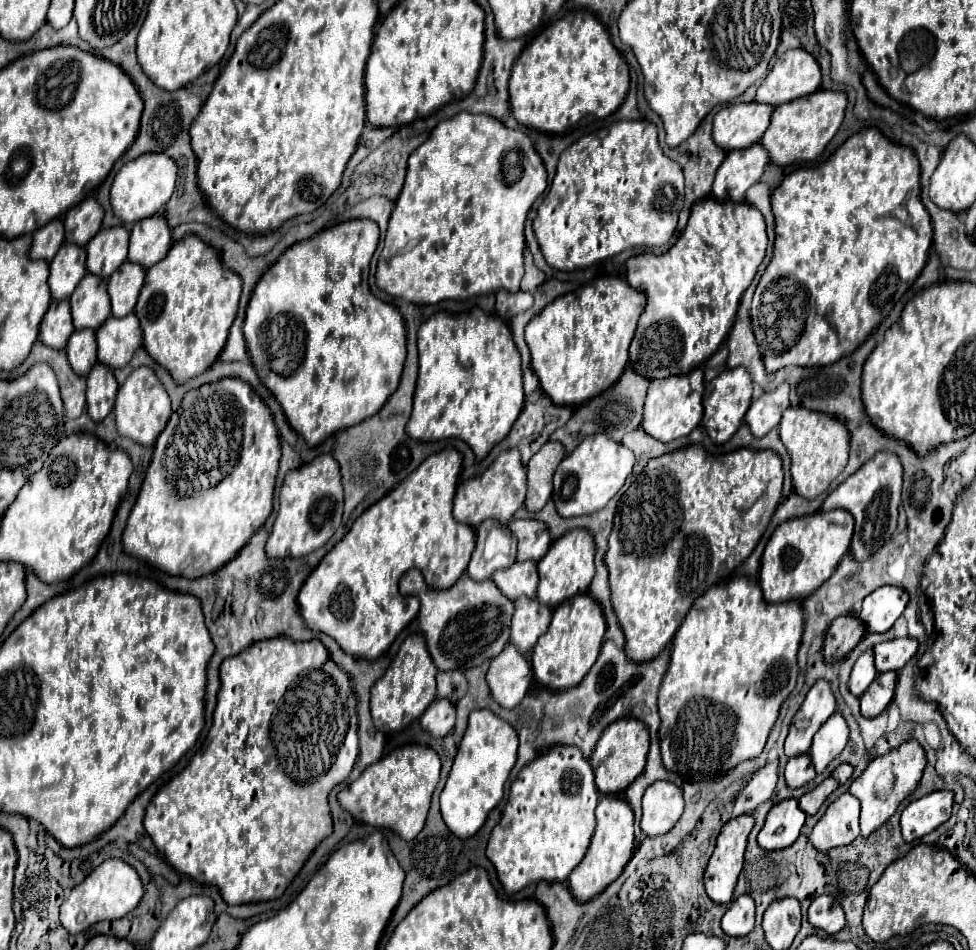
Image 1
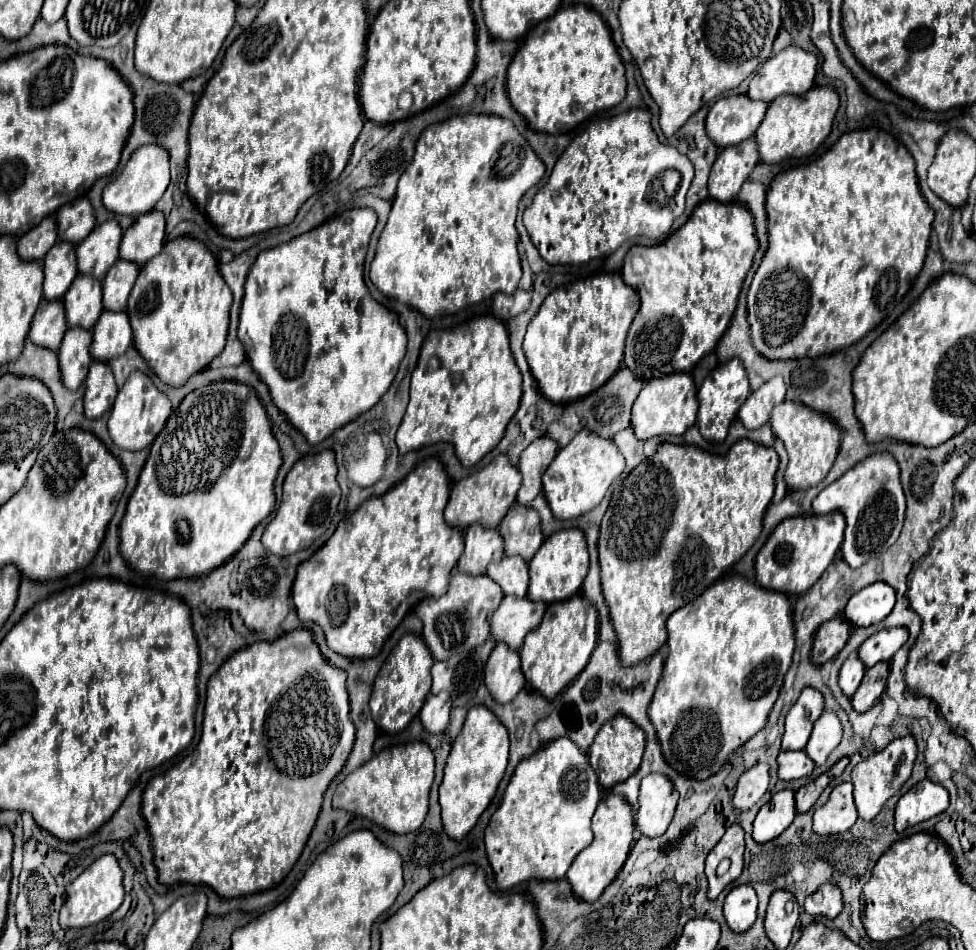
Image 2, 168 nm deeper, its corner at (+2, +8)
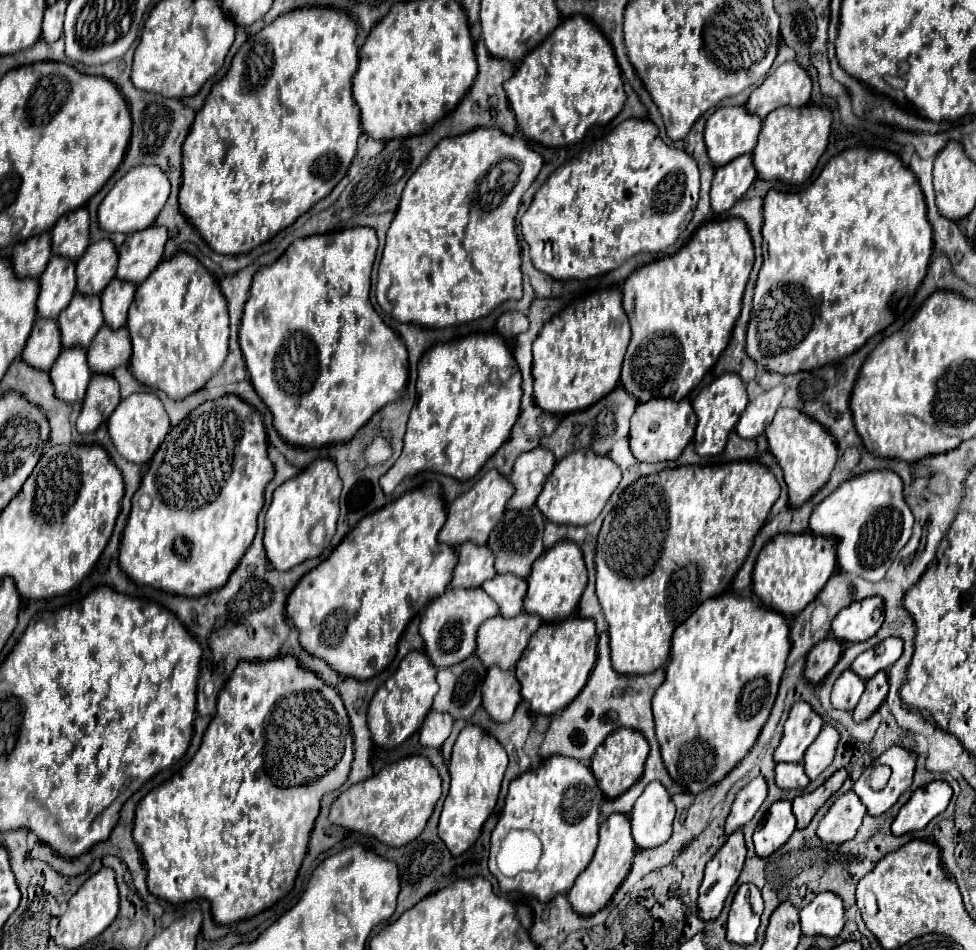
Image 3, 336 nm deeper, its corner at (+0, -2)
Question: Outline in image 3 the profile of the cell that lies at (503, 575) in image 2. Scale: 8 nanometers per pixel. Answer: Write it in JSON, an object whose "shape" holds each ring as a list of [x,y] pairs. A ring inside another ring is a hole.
{"shape":[[[498,574],[492,580],[486,580],[482,588],[494,602],[498,602],[500,616],[512,618],[522,612],[522,600],[528,588],[526,580],[514,574]]]}

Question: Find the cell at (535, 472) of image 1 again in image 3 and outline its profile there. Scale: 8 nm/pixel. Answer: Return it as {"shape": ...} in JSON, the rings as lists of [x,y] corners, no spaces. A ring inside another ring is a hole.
{"shape":[[[540,446],[518,456],[518,460],[514,462],[514,470],[510,474],[510,484],[514,486],[514,494],[506,504],[506,508],[508,510],[532,508],[554,464],[556,464],[554,454],[550,454]]]}

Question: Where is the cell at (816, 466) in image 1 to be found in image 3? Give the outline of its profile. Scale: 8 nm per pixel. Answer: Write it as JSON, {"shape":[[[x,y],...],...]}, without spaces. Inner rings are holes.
{"shape":[[[778,408],[772,424],[766,428],[768,448],[774,454],[776,462],[780,464],[784,472],[784,480],[788,486],[788,504],[792,508],[802,506],[806,500],[810,500],[830,478],[830,472],[836,466],[838,454],[836,454],[836,442],[822,428],[814,418],[802,414],[800,410],[792,408]]]}

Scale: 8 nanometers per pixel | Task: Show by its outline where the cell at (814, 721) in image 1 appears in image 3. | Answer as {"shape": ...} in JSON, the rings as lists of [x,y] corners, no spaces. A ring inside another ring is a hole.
{"shape":[[[796,702],[784,724],[782,740],[774,752],[776,762],[802,762],[804,752],[822,730],[822,718],[806,702]]]}

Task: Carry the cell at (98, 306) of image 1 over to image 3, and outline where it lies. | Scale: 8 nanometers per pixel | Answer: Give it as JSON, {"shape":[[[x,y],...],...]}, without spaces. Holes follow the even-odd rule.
{"shape":[[[76,294],[68,304],[68,308],[60,312],[58,318],[62,348],[72,348],[72,346],[88,348],[90,340],[96,336],[102,324],[104,318],[100,310],[100,298]]]}

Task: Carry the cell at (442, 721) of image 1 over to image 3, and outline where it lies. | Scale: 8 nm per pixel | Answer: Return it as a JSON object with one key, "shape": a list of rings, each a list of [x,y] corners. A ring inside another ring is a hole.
{"shape":[[[430,710],[422,728],[420,728],[420,744],[430,748],[440,748],[452,730],[452,716],[446,712]]]}

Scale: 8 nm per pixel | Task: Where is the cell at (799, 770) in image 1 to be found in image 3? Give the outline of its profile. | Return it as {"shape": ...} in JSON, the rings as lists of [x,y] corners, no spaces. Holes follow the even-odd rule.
{"shape":[[[780,762],[776,764],[776,786],[782,790],[792,790],[792,788],[806,788],[810,778],[804,772],[802,764],[788,764],[788,762]]]}

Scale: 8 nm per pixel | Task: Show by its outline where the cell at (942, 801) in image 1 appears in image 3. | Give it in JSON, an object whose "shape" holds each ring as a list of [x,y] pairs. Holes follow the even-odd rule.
{"shape":[[[934,780],[918,788],[912,798],[900,808],[892,822],[892,832],[902,836],[912,830],[922,830],[932,818],[942,814],[952,798],[952,788],[946,780]]]}

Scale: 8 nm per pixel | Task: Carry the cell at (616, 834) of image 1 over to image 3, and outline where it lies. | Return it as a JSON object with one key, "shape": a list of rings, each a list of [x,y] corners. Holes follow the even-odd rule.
{"shape":[[[612,814],[608,820],[604,820],[600,824],[600,842],[596,846],[596,854],[594,854],[592,862],[582,872],[582,876],[578,876],[572,890],[568,892],[568,900],[570,900],[572,908],[582,916],[592,916],[592,914],[600,912],[610,902],[614,892],[620,888],[624,878],[628,876],[634,854],[636,854],[636,844],[632,840],[628,816]]]}

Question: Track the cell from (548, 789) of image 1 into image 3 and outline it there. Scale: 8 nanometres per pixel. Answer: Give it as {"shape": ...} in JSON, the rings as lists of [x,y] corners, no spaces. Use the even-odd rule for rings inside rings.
{"shape":[[[550,756],[538,768],[528,770],[516,780],[512,780],[502,816],[492,832],[490,858],[488,858],[490,872],[498,878],[500,888],[504,892],[518,890],[542,902],[550,902],[556,894],[568,892],[574,880],[578,878],[578,874],[590,864],[594,856],[598,844],[602,802],[604,802],[604,794],[598,788],[590,768],[584,766],[580,760],[568,756]],[[514,828],[534,830],[542,840],[544,854],[536,872],[518,874],[516,878],[506,878],[500,874],[496,866],[496,852],[500,848],[502,838]]]}

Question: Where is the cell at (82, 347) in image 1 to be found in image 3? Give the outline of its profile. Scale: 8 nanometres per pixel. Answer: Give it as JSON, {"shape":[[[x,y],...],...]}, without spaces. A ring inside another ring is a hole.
{"shape":[[[78,346],[64,348],[50,370],[54,394],[70,404],[84,400],[90,378],[92,372],[86,364],[86,350]]]}

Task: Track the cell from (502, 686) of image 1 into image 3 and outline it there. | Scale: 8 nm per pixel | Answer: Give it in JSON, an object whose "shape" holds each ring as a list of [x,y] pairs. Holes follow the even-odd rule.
{"shape":[[[490,668],[488,674],[486,674],[486,680],[482,684],[482,708],[488,712],[488,716],[498,724],[508,722],[512,718],[518,702],[520,702],[520,686],[518,686],[518,680],[516,680],[514,672],[512,670],[504,672],[500,668]]]}

